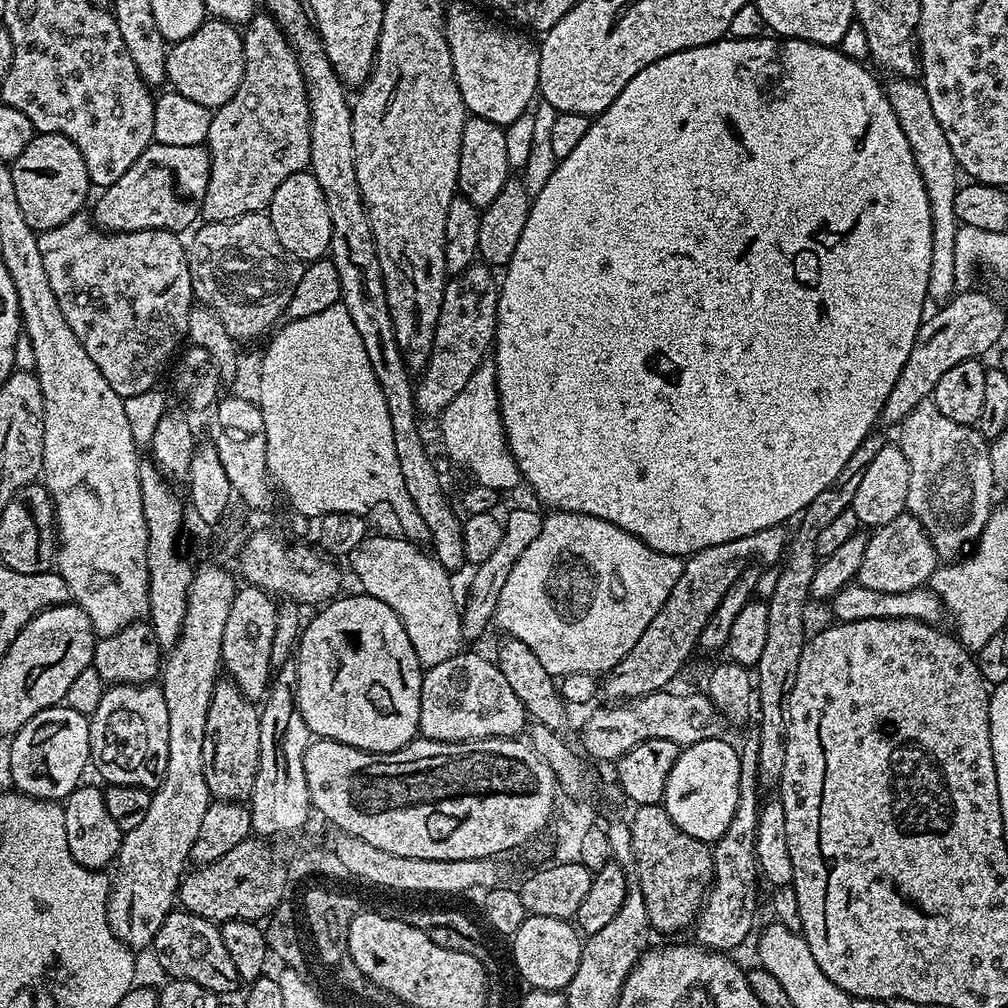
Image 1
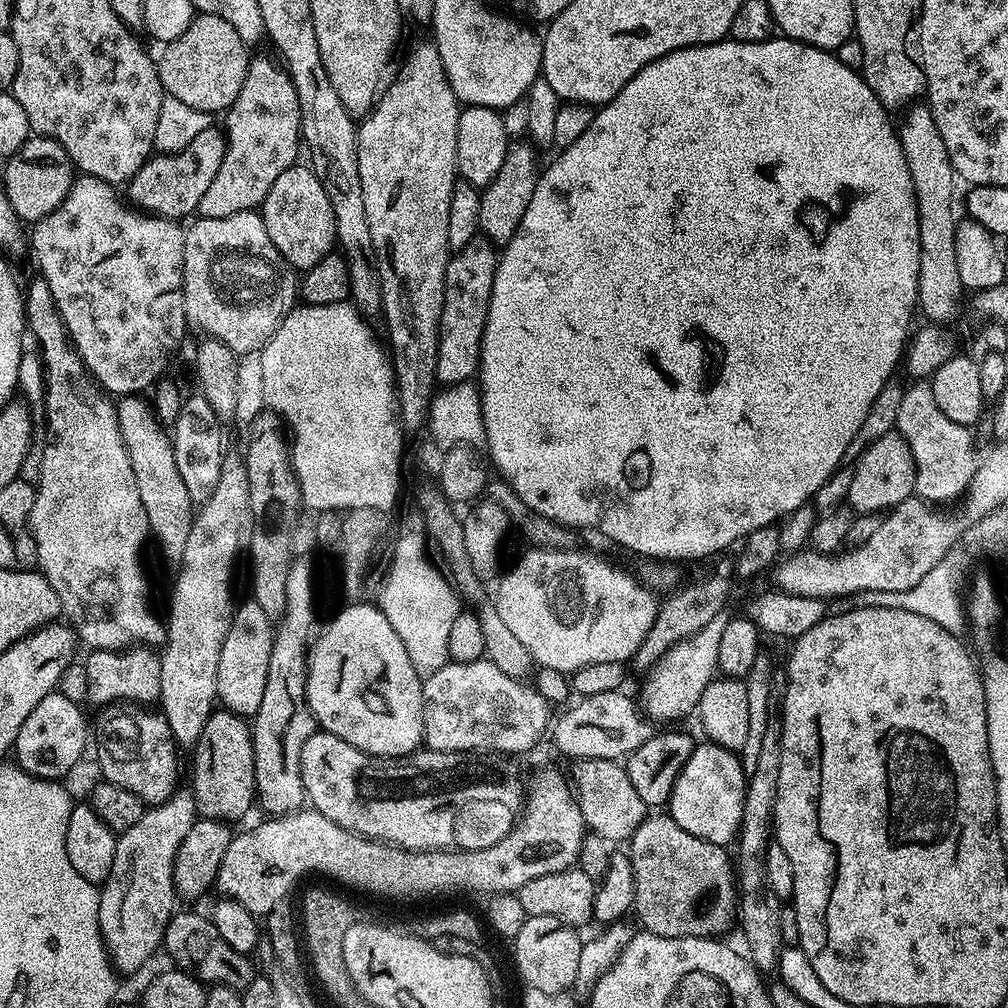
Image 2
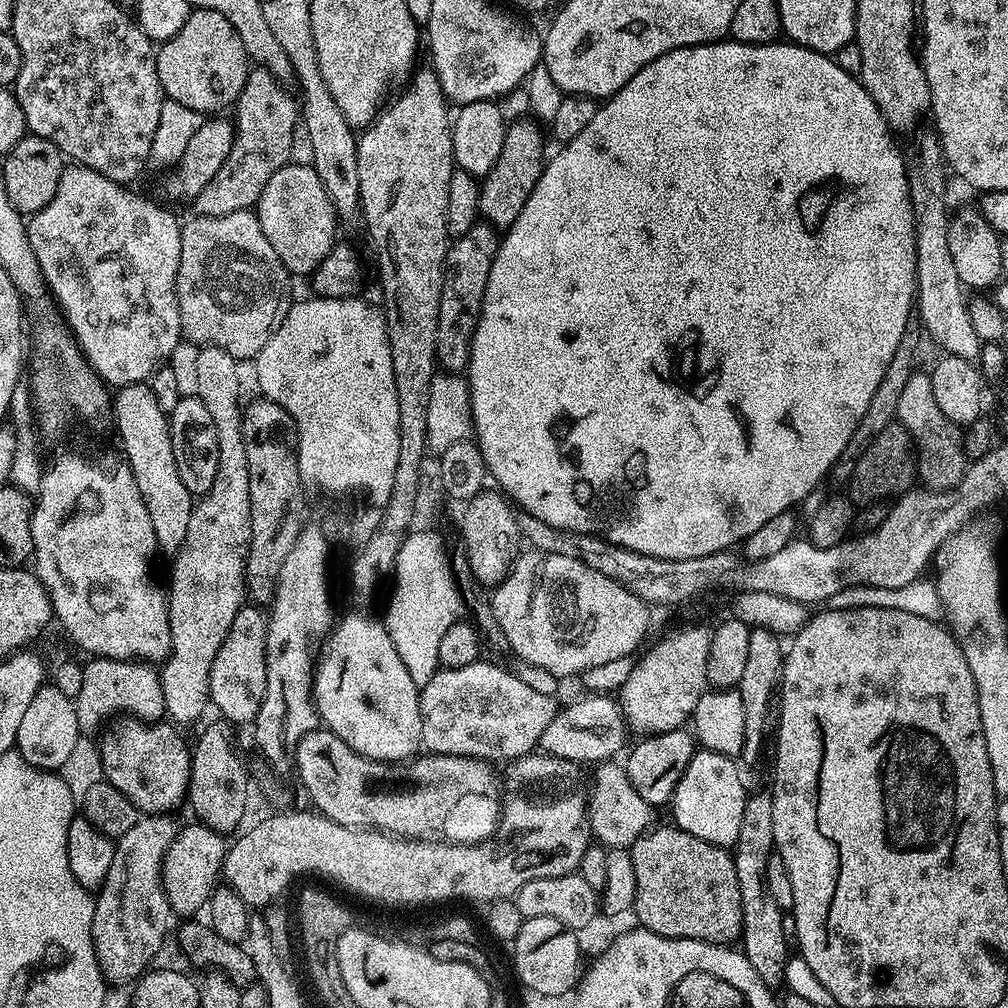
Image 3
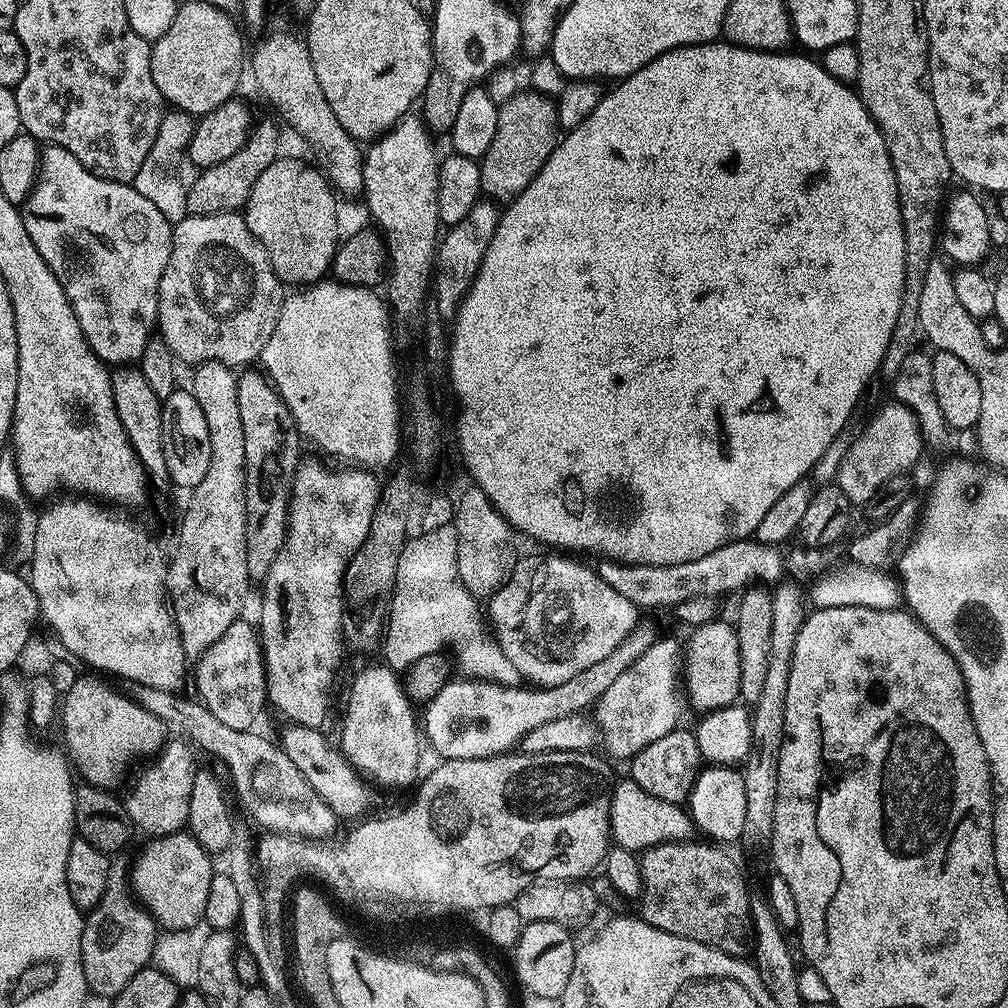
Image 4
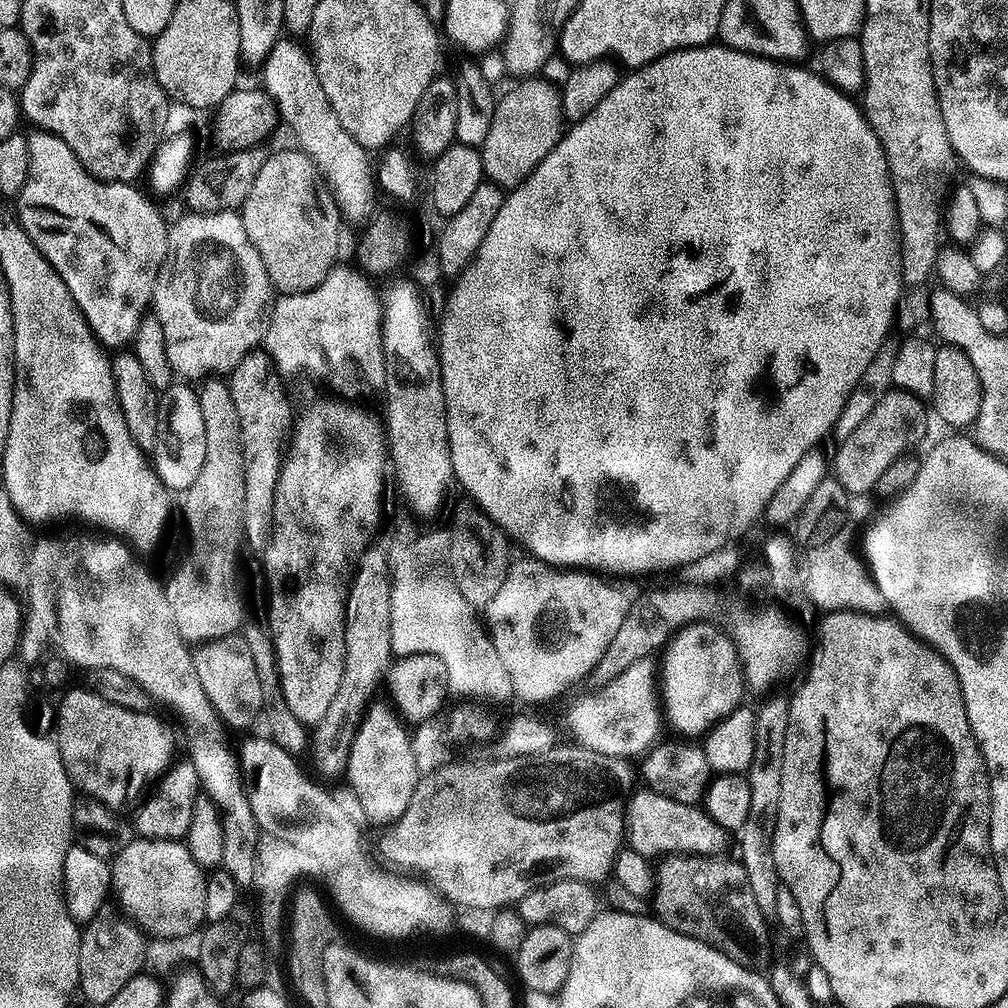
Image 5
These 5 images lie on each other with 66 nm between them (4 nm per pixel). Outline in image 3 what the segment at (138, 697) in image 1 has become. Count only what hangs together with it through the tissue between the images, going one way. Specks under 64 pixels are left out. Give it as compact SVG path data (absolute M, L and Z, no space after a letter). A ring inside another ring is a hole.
M116 718L103 729L104 737L98 740L103 779L122 790L142 814L168 814L173 811L171 808L185 803L192 753L189 742L175 731L179 732L168 722Z

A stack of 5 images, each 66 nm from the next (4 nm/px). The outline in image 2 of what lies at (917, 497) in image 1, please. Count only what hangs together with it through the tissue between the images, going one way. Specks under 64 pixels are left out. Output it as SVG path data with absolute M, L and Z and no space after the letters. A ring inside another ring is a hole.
M916 382L911 386L913 388L903 391L895 431L908 443L910 454L914 458L915 495L925 502L960 500L971 486L978 465L978 452L976 456L976 444L972 441L973 429L958 422L950 422L950 418L946 418L946 414L938 410L931 383Z

